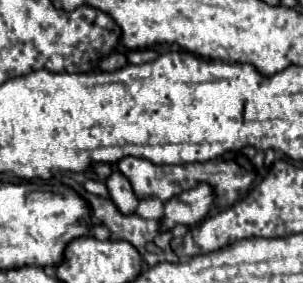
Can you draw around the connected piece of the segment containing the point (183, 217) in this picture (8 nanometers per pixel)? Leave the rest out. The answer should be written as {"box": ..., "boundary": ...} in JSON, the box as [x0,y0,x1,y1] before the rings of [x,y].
{"box":[161,186,213,232],"boundary":[[[197,186],[193,190],[185,190],[165,202],[165,212],[161,218],[161,232],[171,230],[179,224],[193,226],[197,224],[211,208],[213,192],[209,186]]]}

